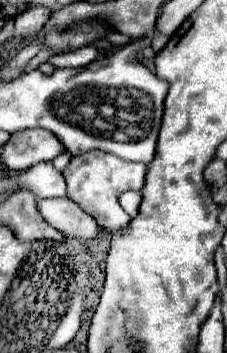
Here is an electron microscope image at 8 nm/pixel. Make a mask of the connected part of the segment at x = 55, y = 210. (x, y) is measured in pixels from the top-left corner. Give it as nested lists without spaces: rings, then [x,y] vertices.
[[[68,197],[40,199],[38,211],[54,229],[70,237],[78,237],[80,241],[90,241],[98,233],[96,221]]]

